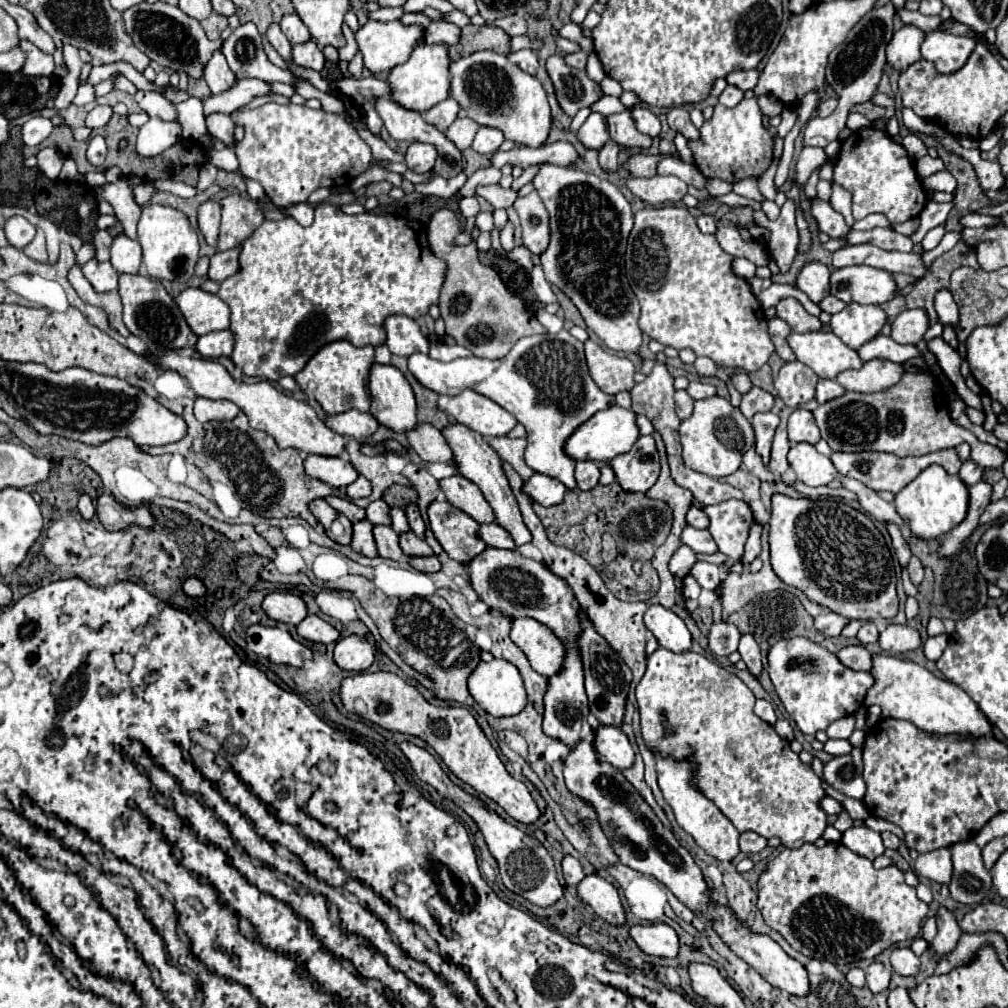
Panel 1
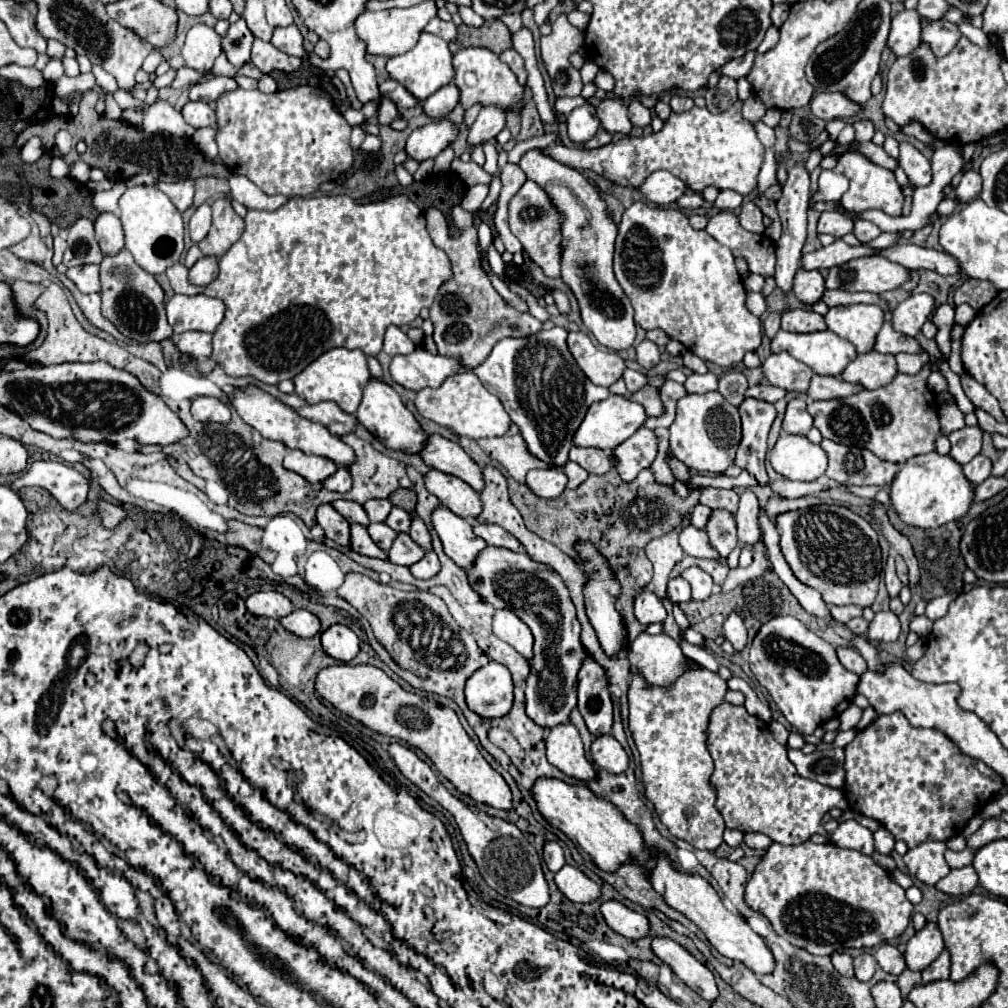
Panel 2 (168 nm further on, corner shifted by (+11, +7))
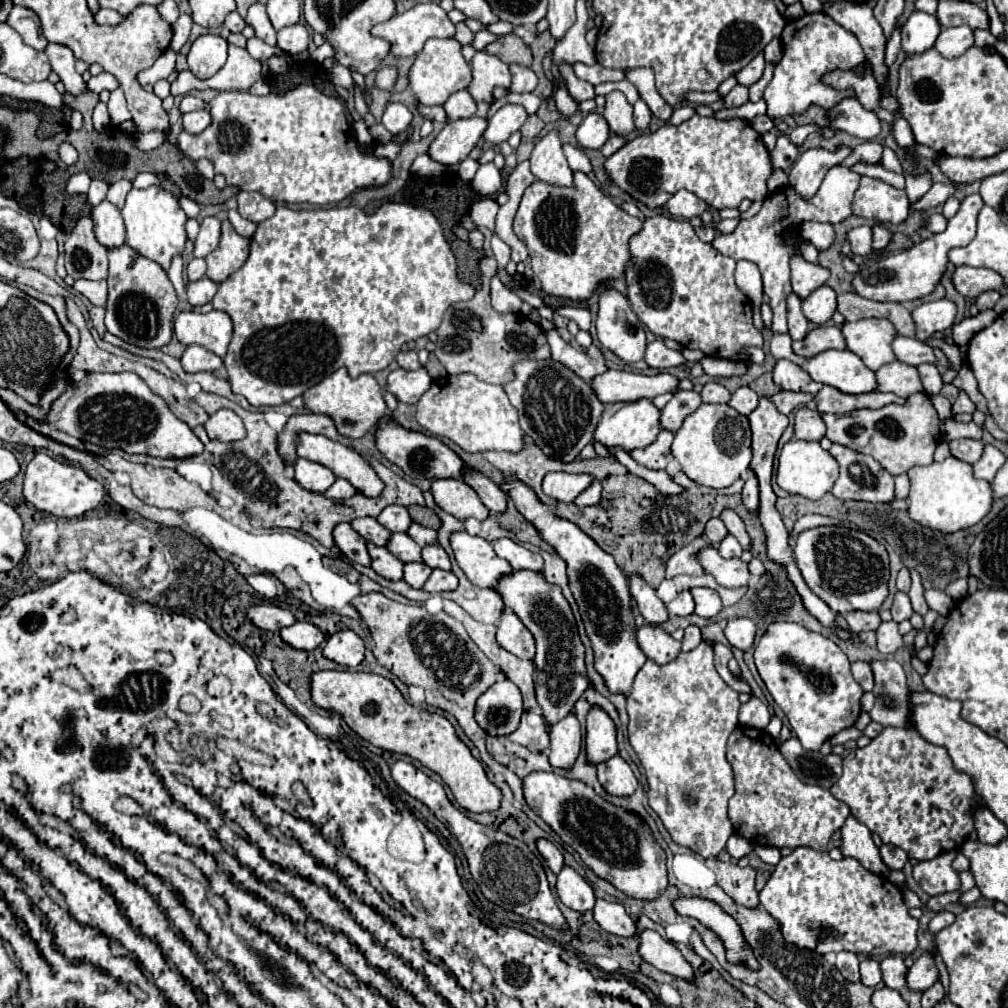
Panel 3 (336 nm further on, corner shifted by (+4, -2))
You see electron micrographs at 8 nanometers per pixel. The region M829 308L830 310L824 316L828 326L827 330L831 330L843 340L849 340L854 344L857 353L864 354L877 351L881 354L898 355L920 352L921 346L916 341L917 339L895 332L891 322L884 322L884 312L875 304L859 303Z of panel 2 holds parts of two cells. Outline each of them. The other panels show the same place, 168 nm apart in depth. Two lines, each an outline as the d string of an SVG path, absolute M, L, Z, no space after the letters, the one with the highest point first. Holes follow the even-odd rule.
M859 303L829 308L824 316L827 330L849 340L857 353L874 351L875 340L885 323L884 312L879 306Z
M886 322L877 335L874 351L892 355L920 352L921 346L916 340L915 337L895 332L891 322Z

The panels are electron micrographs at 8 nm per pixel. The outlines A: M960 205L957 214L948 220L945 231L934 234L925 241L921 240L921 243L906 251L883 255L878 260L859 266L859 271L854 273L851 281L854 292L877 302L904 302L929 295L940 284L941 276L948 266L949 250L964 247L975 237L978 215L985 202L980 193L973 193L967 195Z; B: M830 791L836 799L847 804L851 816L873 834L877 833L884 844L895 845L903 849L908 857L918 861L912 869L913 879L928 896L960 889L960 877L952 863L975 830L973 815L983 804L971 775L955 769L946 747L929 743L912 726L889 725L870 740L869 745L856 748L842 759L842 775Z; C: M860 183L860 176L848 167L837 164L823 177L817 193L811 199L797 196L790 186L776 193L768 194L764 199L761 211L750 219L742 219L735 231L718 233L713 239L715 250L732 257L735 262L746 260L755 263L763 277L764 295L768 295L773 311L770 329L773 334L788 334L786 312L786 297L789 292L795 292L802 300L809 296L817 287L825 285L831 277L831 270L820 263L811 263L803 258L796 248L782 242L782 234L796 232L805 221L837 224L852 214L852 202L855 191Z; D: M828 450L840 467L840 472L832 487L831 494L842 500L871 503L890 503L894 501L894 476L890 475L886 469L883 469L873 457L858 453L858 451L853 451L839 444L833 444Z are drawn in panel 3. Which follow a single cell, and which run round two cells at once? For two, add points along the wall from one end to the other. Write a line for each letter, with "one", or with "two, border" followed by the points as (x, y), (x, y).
A: one
B: two, border (957, 852), (945, 850), (932, 858), (918, 861)
C: two, border (798, 252), (795, 252), (789, 258), (789, 282), (792, 291)
D: one

